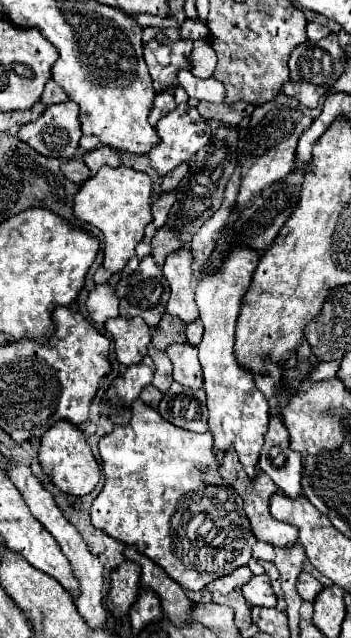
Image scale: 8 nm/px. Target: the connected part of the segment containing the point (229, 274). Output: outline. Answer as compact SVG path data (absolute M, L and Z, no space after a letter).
M235 249L227 255L217 275L207 275L201 279L195 291L195 301L199 307L199 315L205 327L203 339L197 345L199 361L203 367L203 389L207 393L207 409L209 409L209 429L215 437L213 453L215 457L223 457L229 449L235 449L239 461L247 475L255 479L257 461L267 433L269 421L269 403L263 393L255 387L251 373L247 373L233 357L235 343L235 321L241 309L241 299L249 289L253 271L257 267L259 255L251 249Z

